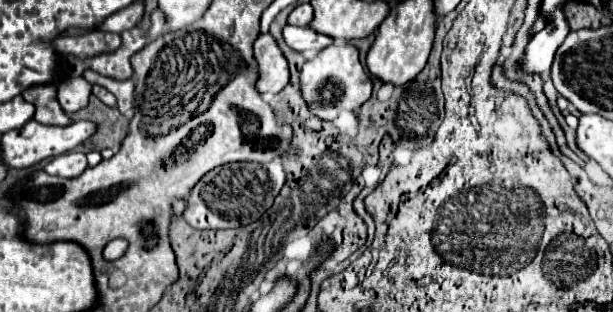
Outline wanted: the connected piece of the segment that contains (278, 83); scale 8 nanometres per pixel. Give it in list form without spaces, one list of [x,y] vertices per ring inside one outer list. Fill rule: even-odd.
[[[270,33],[258,35],[258,39],[254,41],[254,59],[258,63],[256,89],[260,93],[282,91],[286,87],[288,75],[290,75],[288,63]]]

